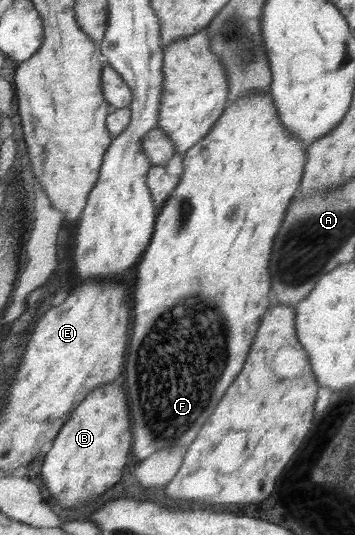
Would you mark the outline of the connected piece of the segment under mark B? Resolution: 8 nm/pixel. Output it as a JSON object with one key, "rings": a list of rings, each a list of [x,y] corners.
{"rings":[[[121,379],[93,389],[69,415],[59,435],[54,437],[51,450],[45,455],[41,469],[43,483],[51,499],[63,509],[79,511],[97,501],[121,479],[129,453],[132,455],[129,411],[119,381]]]}

